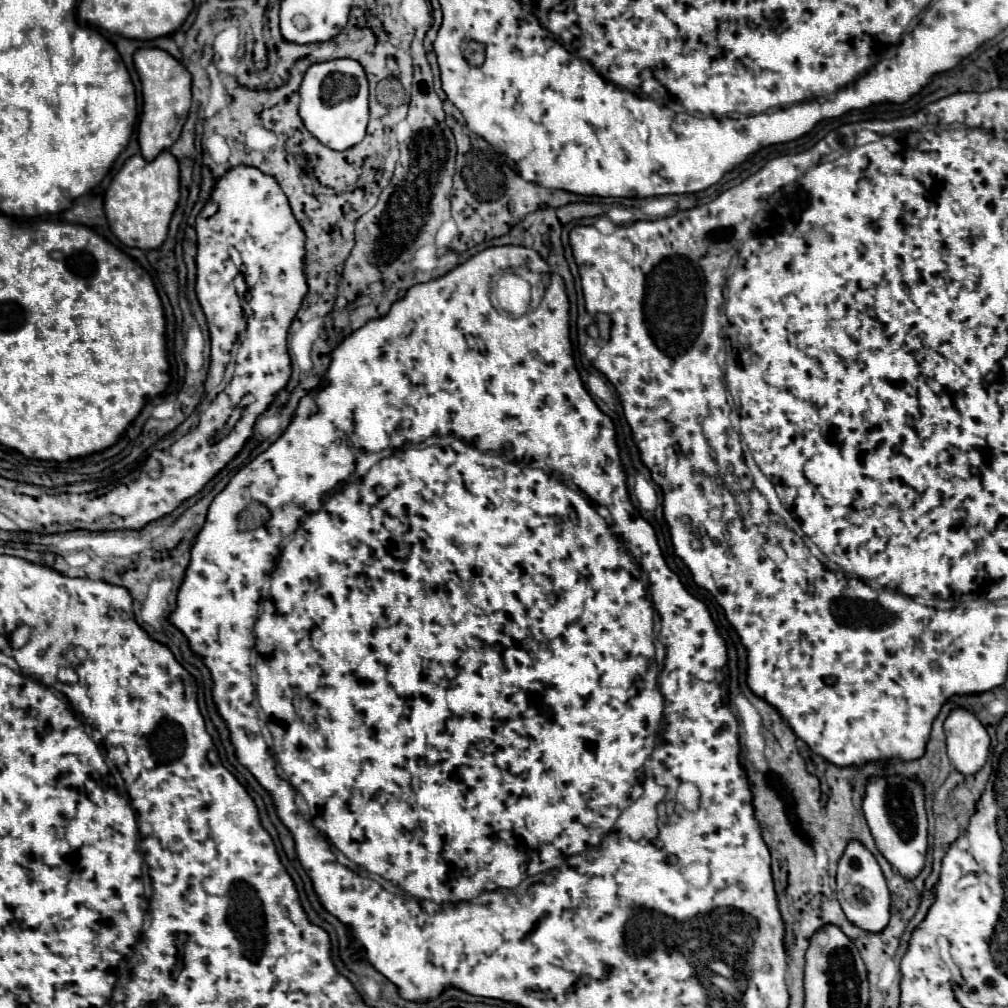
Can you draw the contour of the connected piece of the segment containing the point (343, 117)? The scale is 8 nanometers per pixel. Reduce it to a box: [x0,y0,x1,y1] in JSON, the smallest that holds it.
[300,59,368,151]

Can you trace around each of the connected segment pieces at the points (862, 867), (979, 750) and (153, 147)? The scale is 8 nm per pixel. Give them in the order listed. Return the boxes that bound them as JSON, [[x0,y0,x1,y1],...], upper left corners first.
[[836,839,890,933],[944,707,990,775],[134,47,190,161]]

